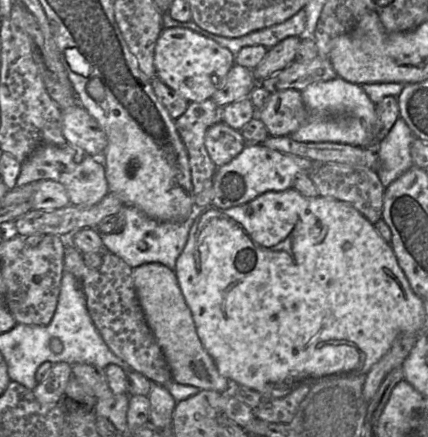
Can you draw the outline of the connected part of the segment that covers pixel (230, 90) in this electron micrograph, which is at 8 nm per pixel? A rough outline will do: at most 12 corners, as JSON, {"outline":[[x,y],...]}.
{"outline":[[235,63],[211,99],[224,107],[249,97],[252,70]]}

